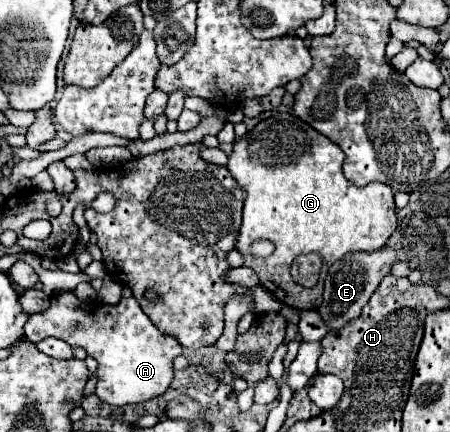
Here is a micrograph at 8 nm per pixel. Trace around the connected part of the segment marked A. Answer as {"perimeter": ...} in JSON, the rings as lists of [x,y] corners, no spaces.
{"perimeter":[[[62,291],[54,297],[50,297],[50,307],[44,313],[30,315],[26,323],[26,339],[32,343],[42,341],[44,337],[62,339],[71,347],[84,347],[88,355],[92,355],[98,361],[98,385],[96,395],[110,403],[110,405],[126,405],[126,403],[142,403],[148,401],[160,393],[164,393],[172,381],[172,359],[182,353],[180,343],[162,333],[152,325],[152,321],[146,317],[146,313],[140,309],[138,301],[134,297],[122,299],[118,305],[98,305],[94,301],[80,301],[72,291]]]}

